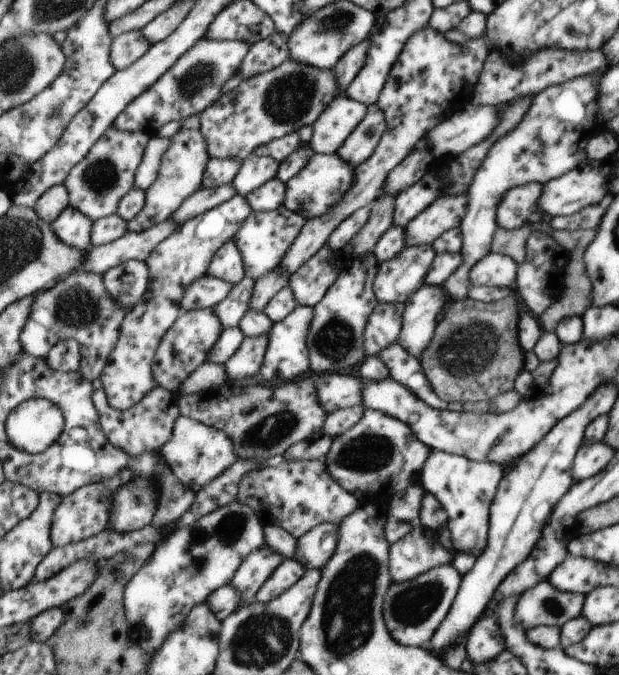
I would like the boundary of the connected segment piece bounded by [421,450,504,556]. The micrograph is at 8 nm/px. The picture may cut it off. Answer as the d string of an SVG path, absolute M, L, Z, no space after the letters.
M431 450L423 464L421 484L426 492L432 493L444 507L448 515L447 529L453 547L458 552L468 552L480 556L488 538L488 508L492 504L494 492L502 480L500 465L476 462L460 455Z

